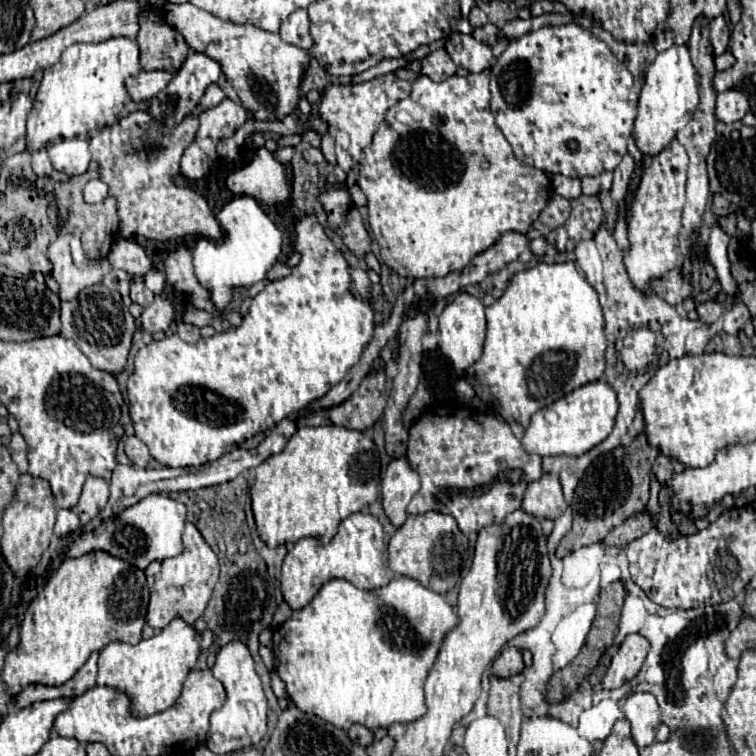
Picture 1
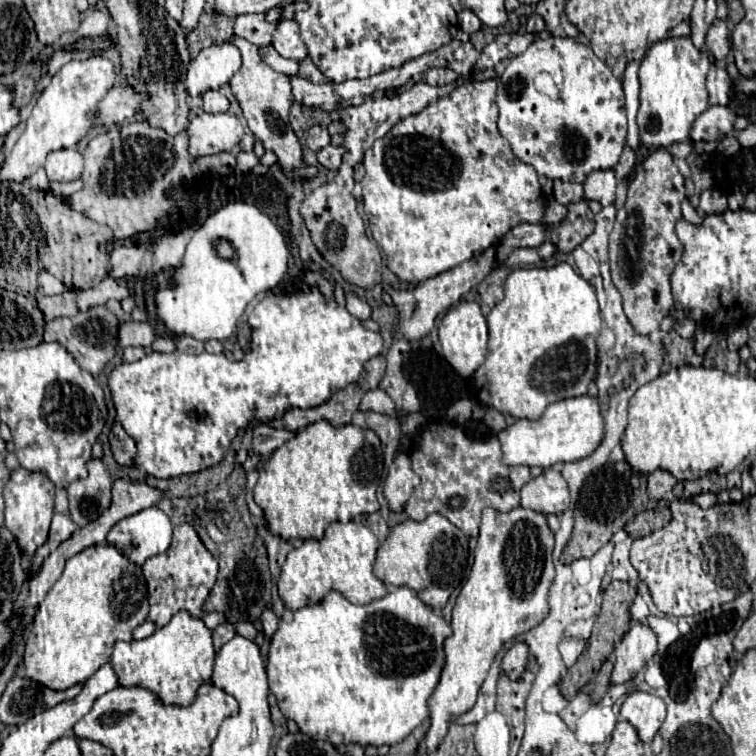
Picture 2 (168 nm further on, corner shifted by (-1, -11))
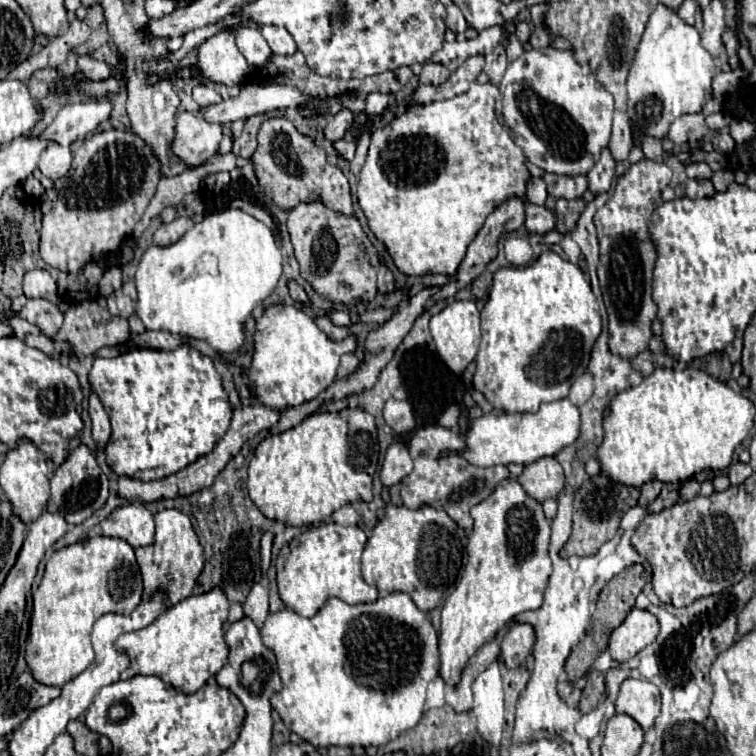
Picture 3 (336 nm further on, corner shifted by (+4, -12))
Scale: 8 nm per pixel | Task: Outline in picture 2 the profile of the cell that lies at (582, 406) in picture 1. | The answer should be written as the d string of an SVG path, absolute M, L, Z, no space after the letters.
M581 395L571 399L561 399L547 405L545 413L537 421L517 419L497 433L503 449L503 463L507 465L527 465L527 467L553 467L555 463L579 461L595 451L603 439L603 417L595 397Z

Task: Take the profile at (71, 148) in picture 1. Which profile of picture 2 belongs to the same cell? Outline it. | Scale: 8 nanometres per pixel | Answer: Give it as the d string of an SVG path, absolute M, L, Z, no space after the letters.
M59 149L47 155L45 171L51 181L73 181L83 173L83 157L77 149Z

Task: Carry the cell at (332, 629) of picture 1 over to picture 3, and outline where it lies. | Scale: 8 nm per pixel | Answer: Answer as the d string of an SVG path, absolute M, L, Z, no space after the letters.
M392 592L384 598L378 598L376 602L356 604L356 606L350 606L350 604L338 600L338 598L328 598L324 602L324 606L318 610L318 614L312 616L312 618L302 618L300 614L296 614L294 610L288 610L288 608L280 610L276 614L270 614L268 620L264 622L262 640L276 654L278 672L280 672L280 678L282 678L282 690L272 694L272 698L270 698L272 708L280 714L286 728L290 728L302 740L308 740L314 746L364 746L364 748L368 748L368 746L384 746L388 742L396 740L402 732L414 728L420 722L422 712L424 712L428 682L432 682L438 676L438 668L440 668L438 634L436 634L430 618L428 618L428 614L418 610L418 606L412 602L412 598L404 592Z

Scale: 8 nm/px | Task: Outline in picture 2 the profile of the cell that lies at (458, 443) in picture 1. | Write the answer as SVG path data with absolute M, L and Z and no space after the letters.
M431 423L421 431L419 447L411 455L413 469L421 477L419 487L411 493L405 511L411 519L423 521L431 513L441 513L465 535L477 537L481 511L493 507L511 511L519 505L519 491L531 479L529 467L509 467L501 463L501 445L497 437L471 441L463 429L453 423Z

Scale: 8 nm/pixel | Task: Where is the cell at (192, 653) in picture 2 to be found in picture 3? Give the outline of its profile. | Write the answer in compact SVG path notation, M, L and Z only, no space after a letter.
M216 588L214 592L202 596L188 596L170 610L164 610L148 628L122 634L116 640L116 648L120 648L130 660L128 668L122 672L122 678L132 678L138 674L158 676L178 692L194 694L226 662L228 646L224 642L222 624L228 618L228 608L230 604L226 596L222 596Z

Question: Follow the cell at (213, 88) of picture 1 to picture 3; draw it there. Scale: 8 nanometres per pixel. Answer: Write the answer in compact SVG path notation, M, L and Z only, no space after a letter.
M202 84L202 86L194 88L194 100L198 102L198 106L206 108L206 106L222 102L222 96L210 84Z

